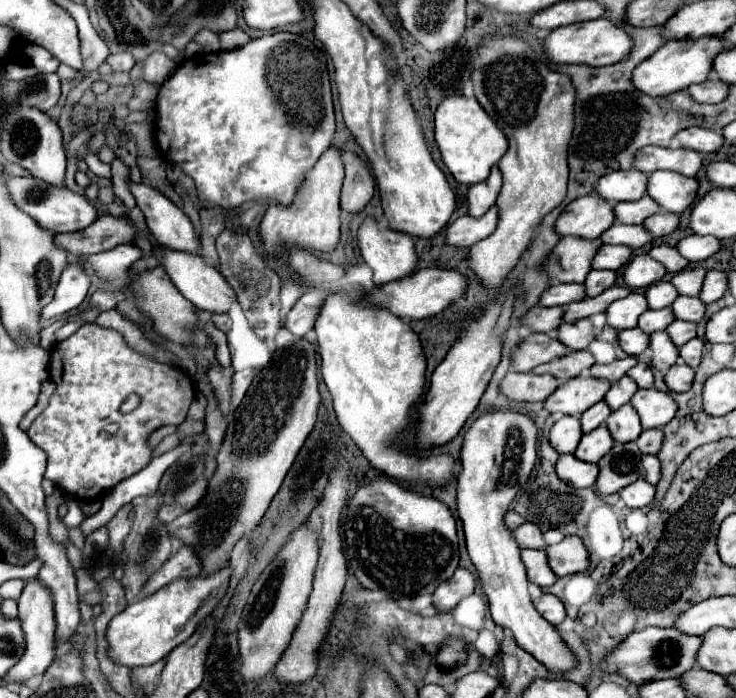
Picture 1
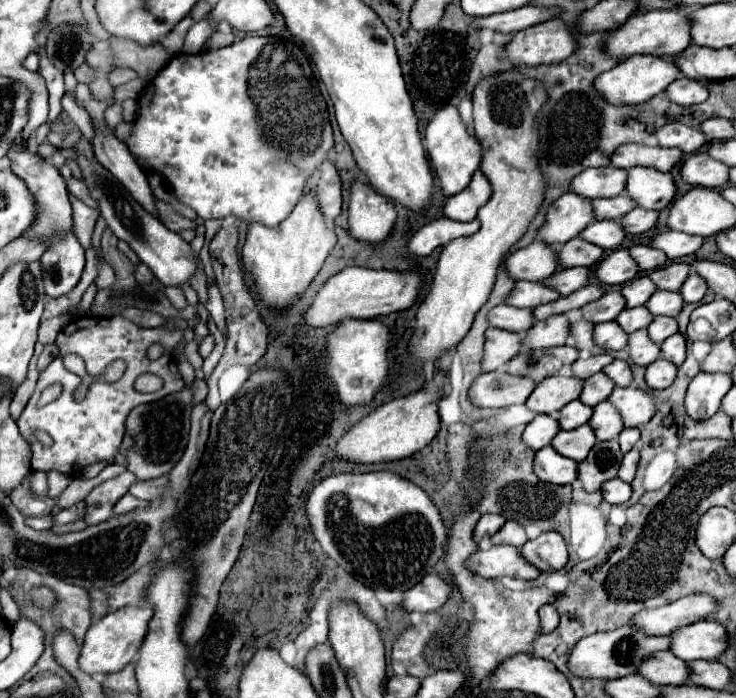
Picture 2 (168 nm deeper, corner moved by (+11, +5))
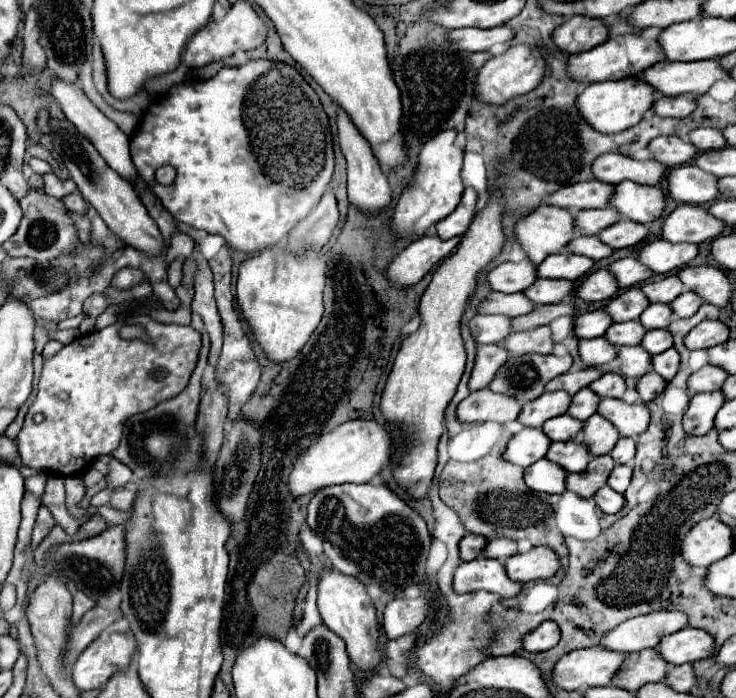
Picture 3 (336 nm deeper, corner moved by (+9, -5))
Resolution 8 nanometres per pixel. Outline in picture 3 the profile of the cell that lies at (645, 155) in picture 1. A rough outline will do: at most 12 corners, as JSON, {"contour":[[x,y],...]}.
{"contour":[[602,154],[592,176],[606,184],[632,180],[654,186],[666,166],[622,154]]}

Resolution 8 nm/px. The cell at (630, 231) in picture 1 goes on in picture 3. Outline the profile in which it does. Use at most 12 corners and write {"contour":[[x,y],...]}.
{"contour":[[578,236],[566,244],[572,254],[590,260],[608,258],[614,250],[596,236]]}

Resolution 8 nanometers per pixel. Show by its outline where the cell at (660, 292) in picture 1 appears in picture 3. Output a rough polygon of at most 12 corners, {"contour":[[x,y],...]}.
{"contour":[[640,288],[622,290],[604,312],[612,322],[638,320],[650,302]]}

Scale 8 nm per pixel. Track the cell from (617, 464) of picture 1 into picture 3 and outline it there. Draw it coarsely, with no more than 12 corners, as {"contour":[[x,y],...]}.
{"contour":[[596,456],[578,474],[566,474],[566,490],[590,498],[606,486],[614,460]]}

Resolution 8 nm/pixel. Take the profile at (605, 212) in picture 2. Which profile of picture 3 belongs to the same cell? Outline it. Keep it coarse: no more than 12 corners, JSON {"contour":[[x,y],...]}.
{"contour":[[614,208],[580,210],[574,226],[584,236],[596,236],[620,220]]}

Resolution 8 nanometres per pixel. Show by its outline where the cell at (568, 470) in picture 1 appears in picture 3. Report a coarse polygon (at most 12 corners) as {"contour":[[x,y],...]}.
{"contour":[[542,458],[524,470],[534,492],[562,494],[566,472]]}

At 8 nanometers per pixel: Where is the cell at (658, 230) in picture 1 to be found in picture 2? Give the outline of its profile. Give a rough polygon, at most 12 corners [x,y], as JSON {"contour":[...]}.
{"contour":[[634,208],[622,222],[626,232],[642,234],[658,220],[656,210]]}

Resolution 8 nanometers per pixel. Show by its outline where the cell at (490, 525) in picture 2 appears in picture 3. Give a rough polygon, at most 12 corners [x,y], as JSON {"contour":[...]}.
{"contour":[[466,534],[460,540],[460,558],[474,560],[486,538]]}

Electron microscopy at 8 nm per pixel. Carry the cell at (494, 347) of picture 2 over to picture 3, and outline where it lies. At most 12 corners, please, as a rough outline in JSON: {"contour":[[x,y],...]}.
{"contour":[[498,344],[476,348],[468,388],[482,390],[508,360]]}

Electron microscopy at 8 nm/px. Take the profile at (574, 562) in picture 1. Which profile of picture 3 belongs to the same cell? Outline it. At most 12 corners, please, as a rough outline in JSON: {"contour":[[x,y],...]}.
{"contour":[[536,546],[510,556],[510,580],[524,584],[554,576],[560,560],[554,550]]}

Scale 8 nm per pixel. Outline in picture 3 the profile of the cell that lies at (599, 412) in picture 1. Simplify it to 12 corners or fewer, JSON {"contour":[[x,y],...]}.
{"contour":[[572,416],[550,418],[542,426],[552,442],[580,434],[582,422]]}

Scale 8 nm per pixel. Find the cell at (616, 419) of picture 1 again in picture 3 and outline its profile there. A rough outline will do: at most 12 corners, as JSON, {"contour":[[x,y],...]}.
{"contour":[[600,414],[584,422],[580,440],[592,456],[608,454],[620,438]]}

